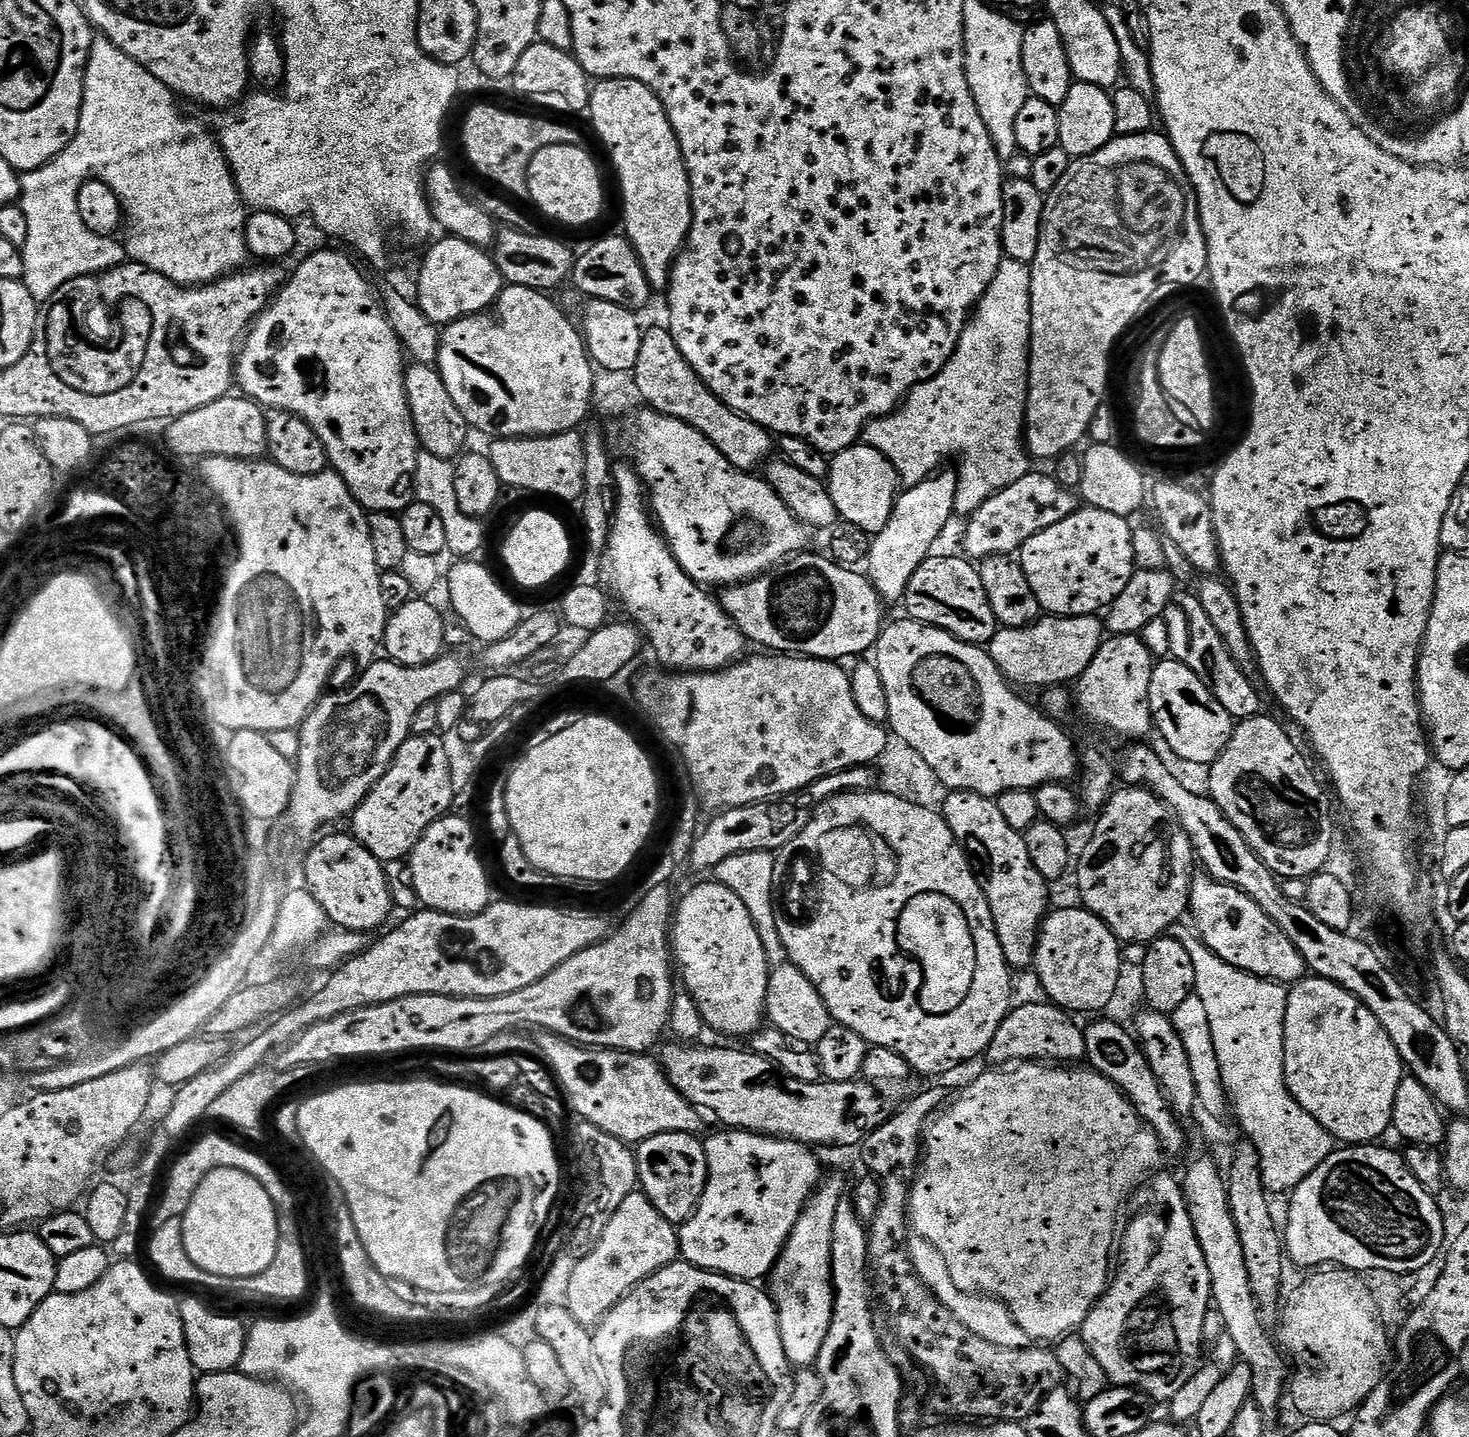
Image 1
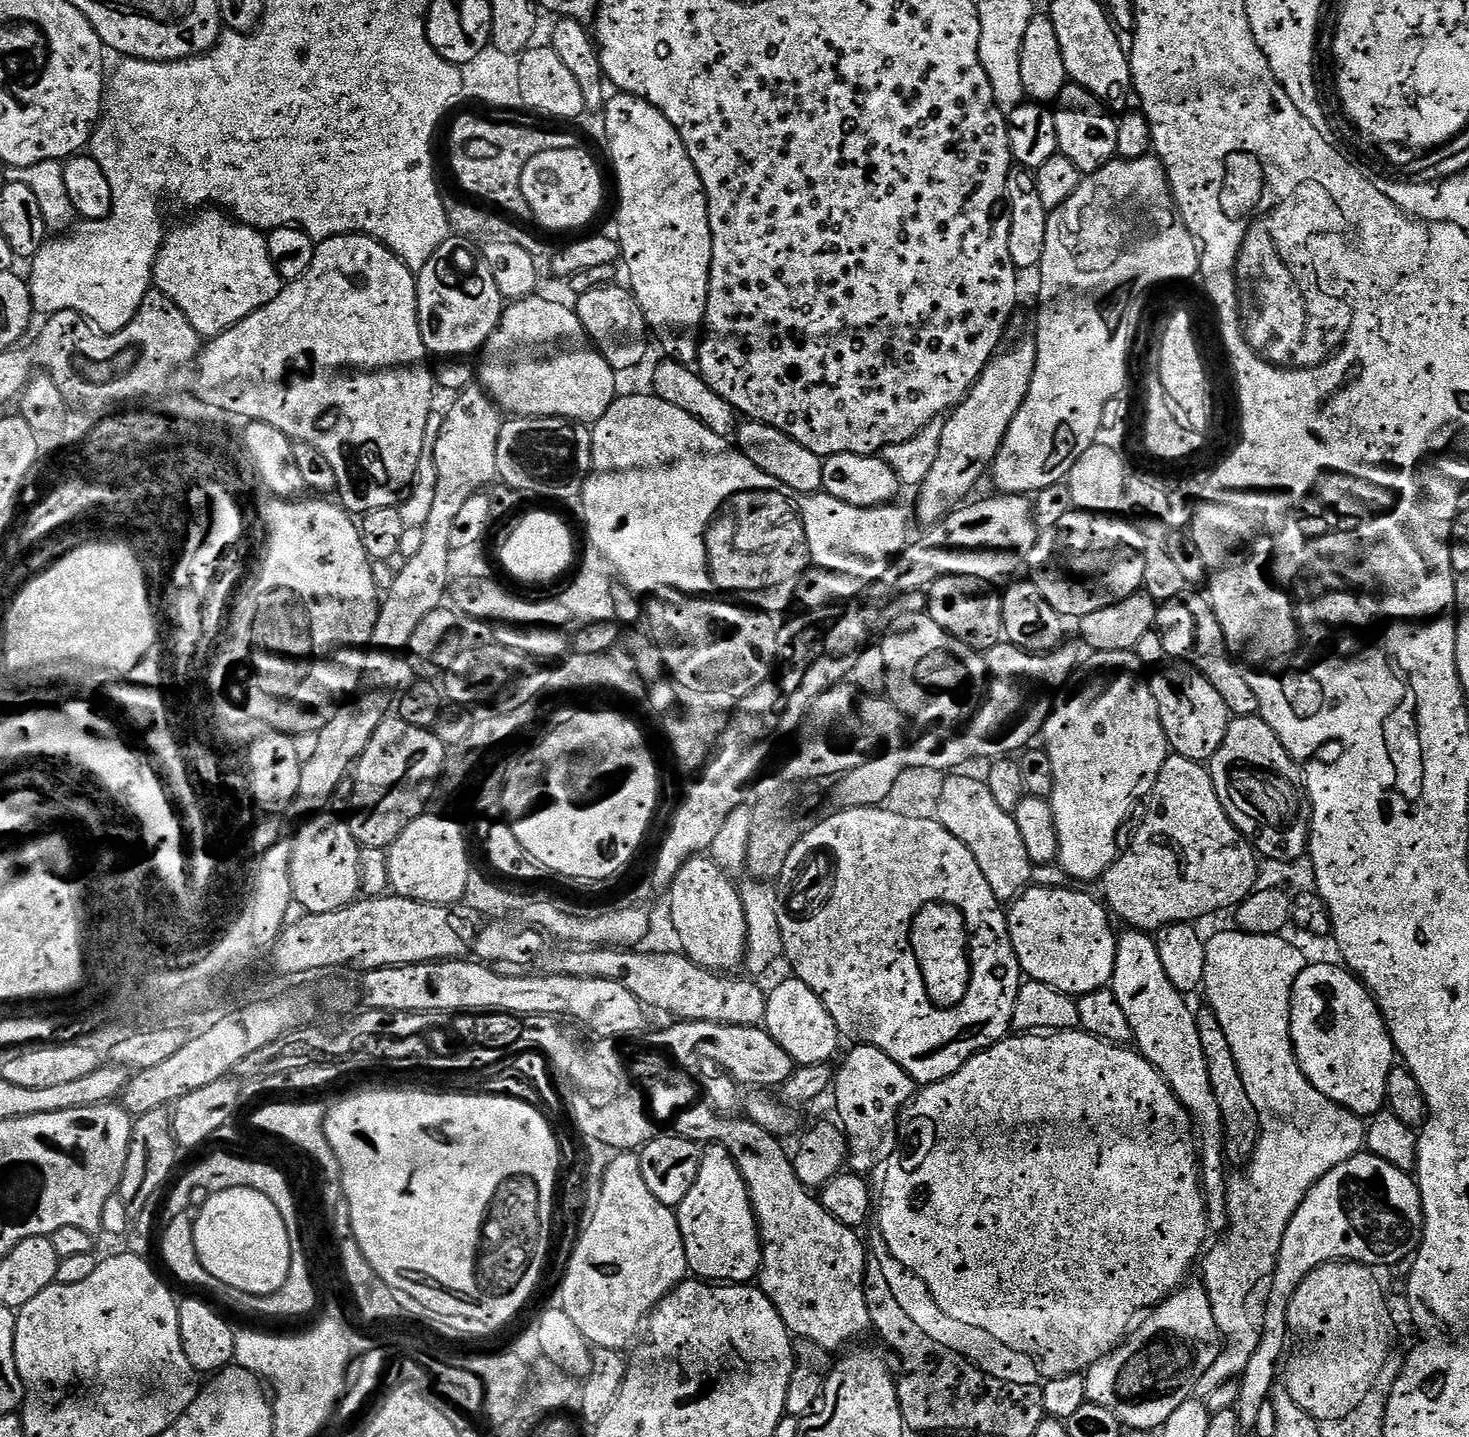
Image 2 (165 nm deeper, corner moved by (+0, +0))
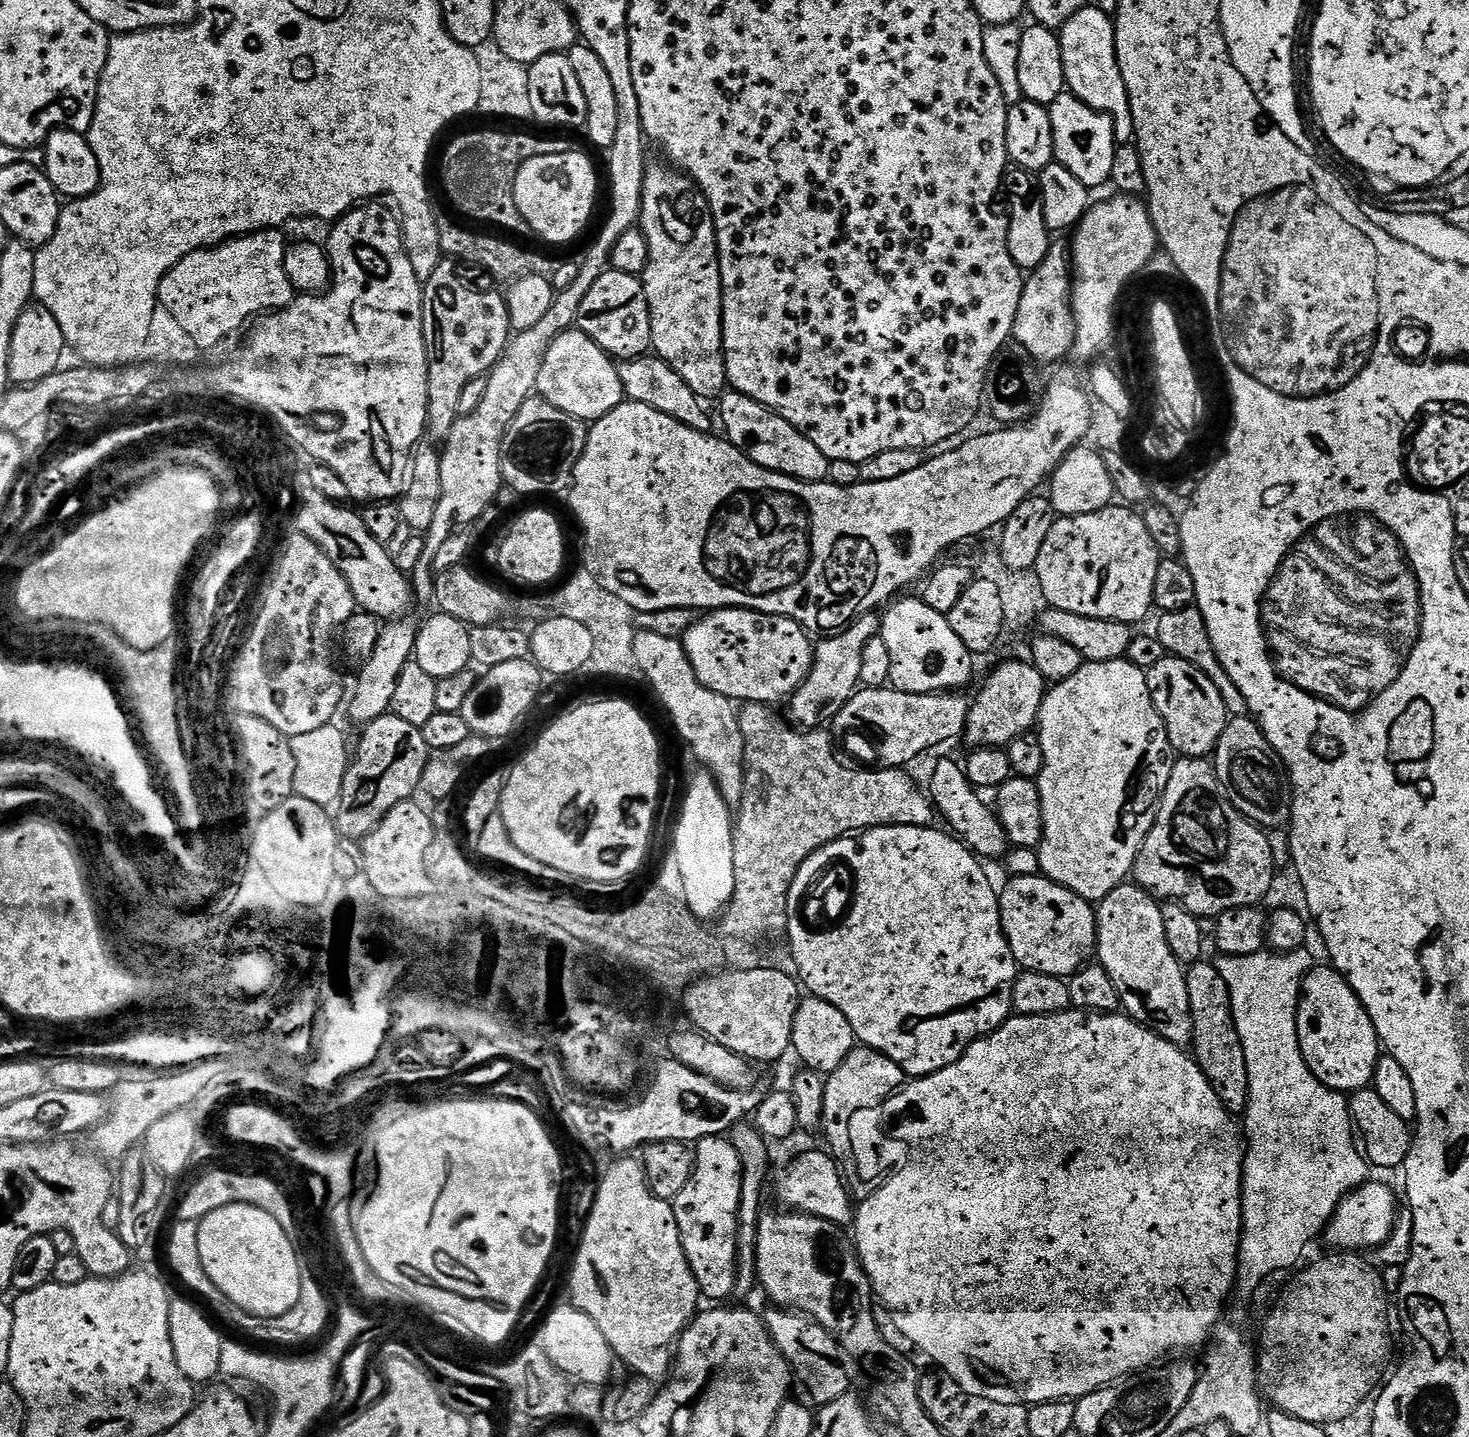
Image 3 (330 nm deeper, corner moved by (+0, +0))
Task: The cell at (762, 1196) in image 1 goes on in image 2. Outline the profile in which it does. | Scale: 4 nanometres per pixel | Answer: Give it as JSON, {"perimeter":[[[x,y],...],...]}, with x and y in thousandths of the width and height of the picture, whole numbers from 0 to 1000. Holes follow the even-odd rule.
{"perimeter":[[[483,795],[477,802],[477,814],[470,831],[459,841],[468,884],[472,889],[488,894],[509,894],[517,884],[517,859],[509,836],[509,826],[498,804],[491,796]]]}

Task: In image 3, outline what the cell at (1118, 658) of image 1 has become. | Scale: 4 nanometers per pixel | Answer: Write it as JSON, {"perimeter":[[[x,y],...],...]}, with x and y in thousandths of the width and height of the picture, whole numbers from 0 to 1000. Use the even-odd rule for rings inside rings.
{"perimeter":[[[767,458],[754,459],[753,461],[739,461],[734,466],[734,469],[728,469],[728,472],[726,472],[722,476],[715,477],[711,481],[711,488],[708,492],[707,511],[709,516],[709,527],[711,528],[711,532],[707,541],[708,555],[709,555],[709,569],[711,570],[711,582],[707,591],[707,595],[708,595],[707,606],[718,615],[728,618],[729,621],[734,622],[737,626],[750,627],[753,625],[753,622],[758,621],[762,615],[766,614],[771,609],[776,590],[779,588],[779,585],[783,580],[787,571],[787,564],[790,562],[790,556],[794,550],[794,544],[796,544],[799,531],[799,521],[795,513],[795,509],[786,491],[784,484],[781,479],[781,467],[772,463]]]}

